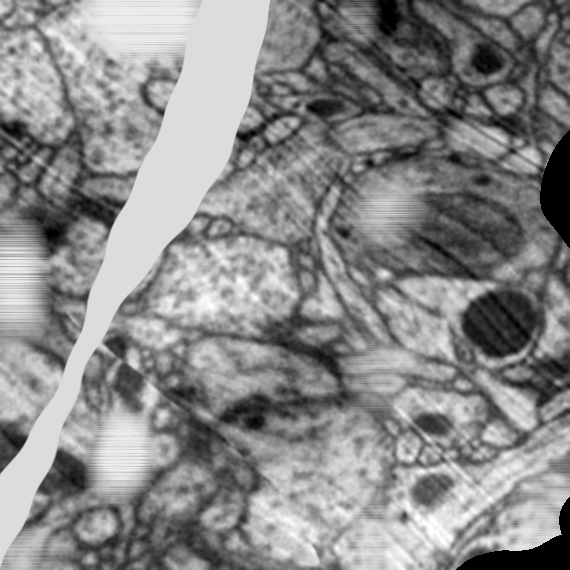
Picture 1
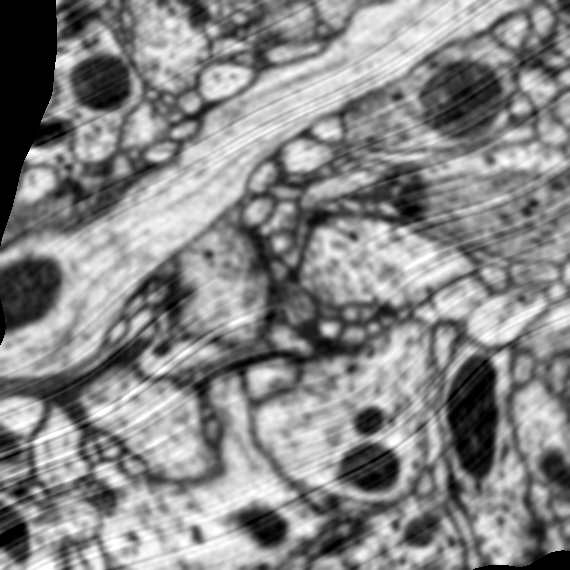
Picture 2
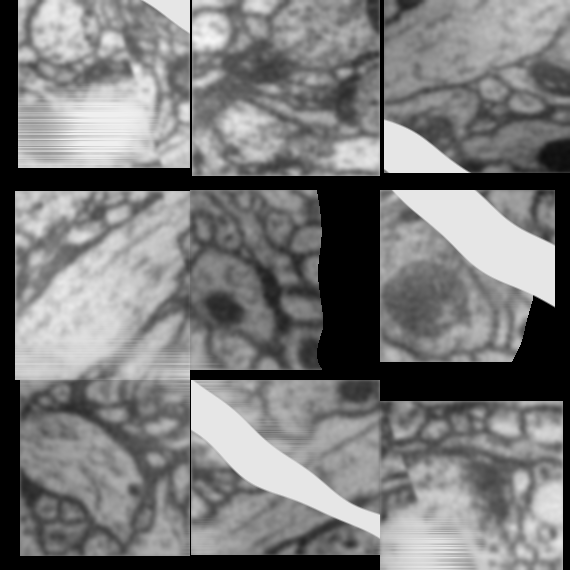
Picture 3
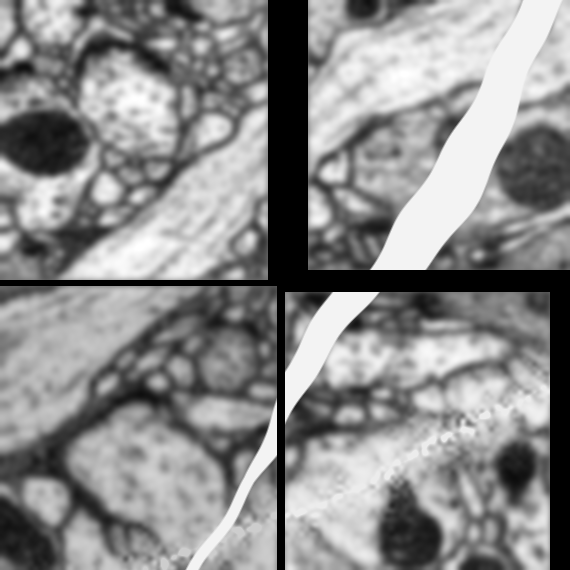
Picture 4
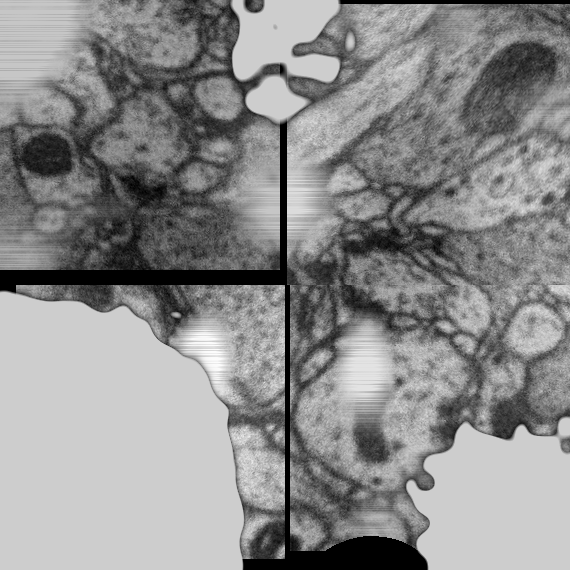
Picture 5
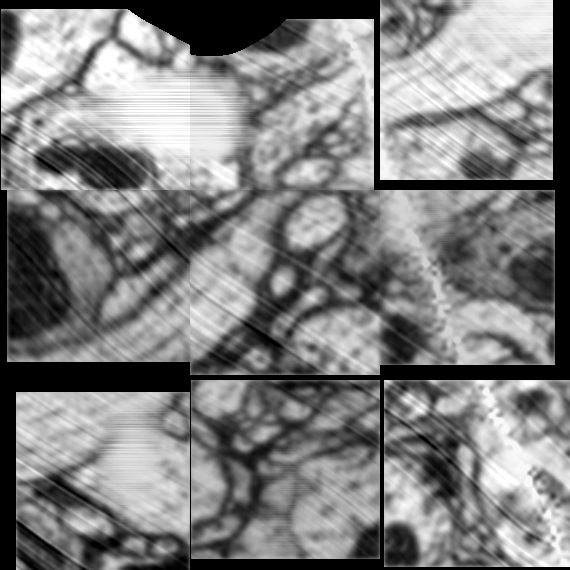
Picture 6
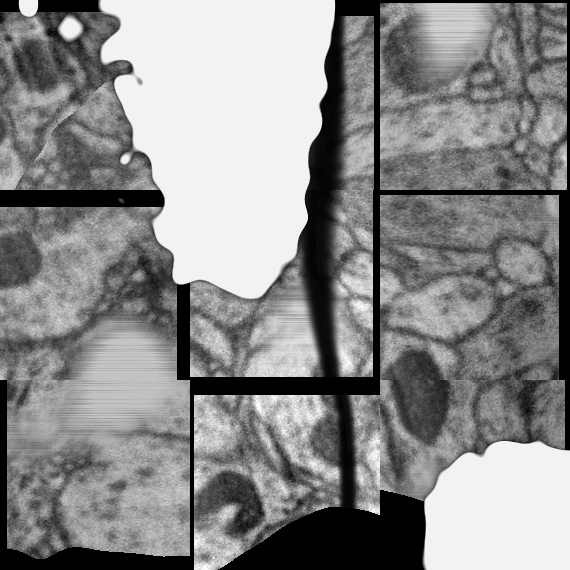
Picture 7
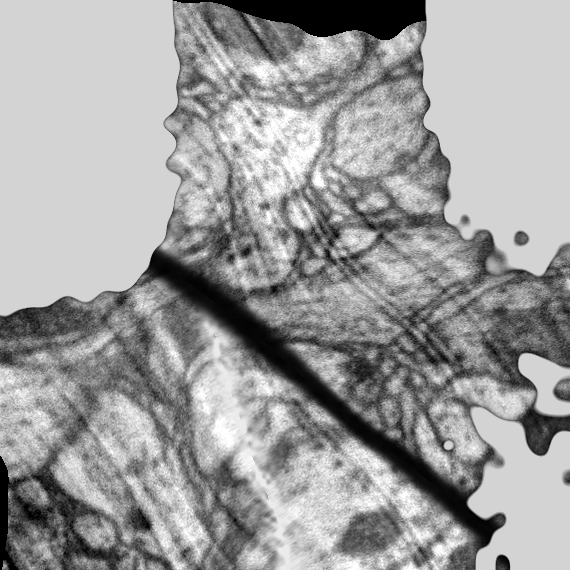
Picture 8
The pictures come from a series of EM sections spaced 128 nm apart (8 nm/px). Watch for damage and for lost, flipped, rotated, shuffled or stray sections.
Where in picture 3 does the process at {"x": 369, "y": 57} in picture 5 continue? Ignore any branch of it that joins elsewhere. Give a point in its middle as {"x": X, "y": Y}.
{"x": 296, "y": 398}

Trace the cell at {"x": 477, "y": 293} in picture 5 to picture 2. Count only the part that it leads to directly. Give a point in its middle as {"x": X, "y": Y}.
{"x": 459, "y": 297}

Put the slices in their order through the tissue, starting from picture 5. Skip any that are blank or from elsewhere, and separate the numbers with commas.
5, 7, 2, 4, 3, 6, 8, 1

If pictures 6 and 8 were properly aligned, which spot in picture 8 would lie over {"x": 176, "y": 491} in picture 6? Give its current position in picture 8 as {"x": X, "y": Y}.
{"x": 161, "y": 510}

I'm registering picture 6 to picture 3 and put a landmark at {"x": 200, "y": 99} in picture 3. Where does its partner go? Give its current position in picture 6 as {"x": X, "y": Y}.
{"x": 322, "y": 322}

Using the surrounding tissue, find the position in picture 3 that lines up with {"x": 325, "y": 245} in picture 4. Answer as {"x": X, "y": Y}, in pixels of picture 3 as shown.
{"x": 230, "y": 70}

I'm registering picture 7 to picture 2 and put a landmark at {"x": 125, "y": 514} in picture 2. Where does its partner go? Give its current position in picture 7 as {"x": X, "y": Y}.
{"x": 107, "y": 477}

